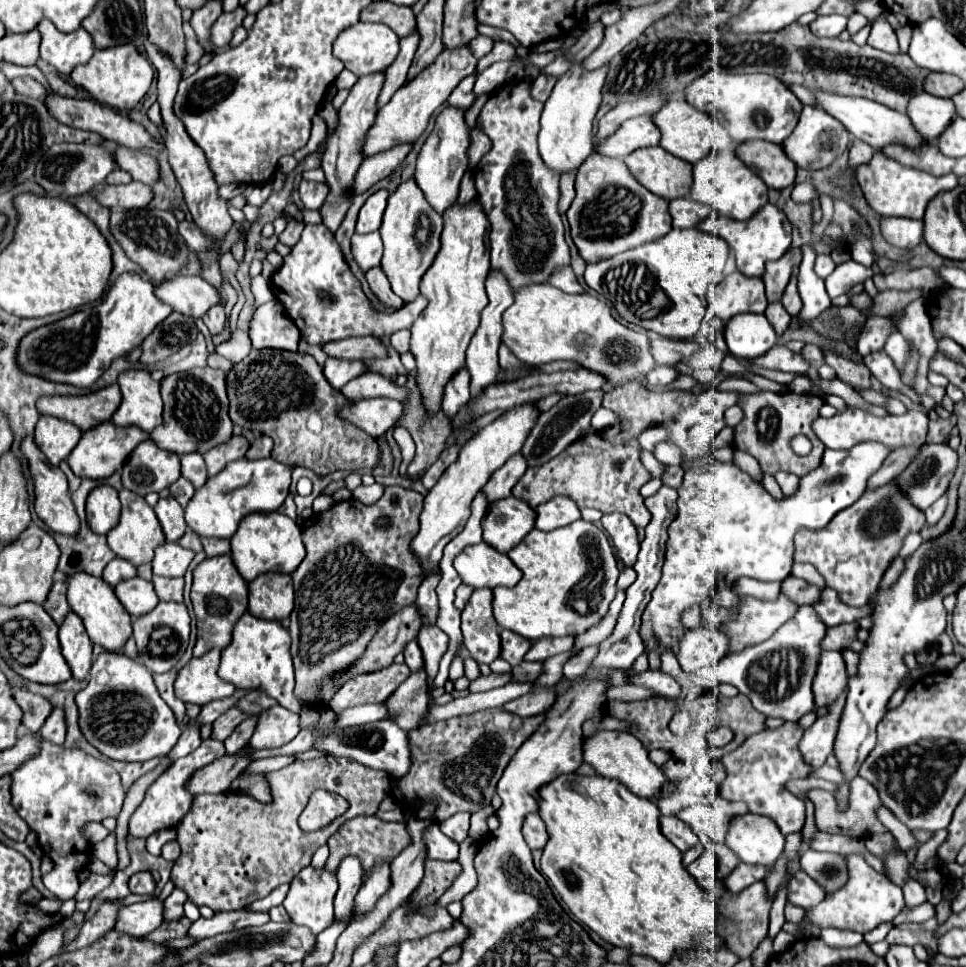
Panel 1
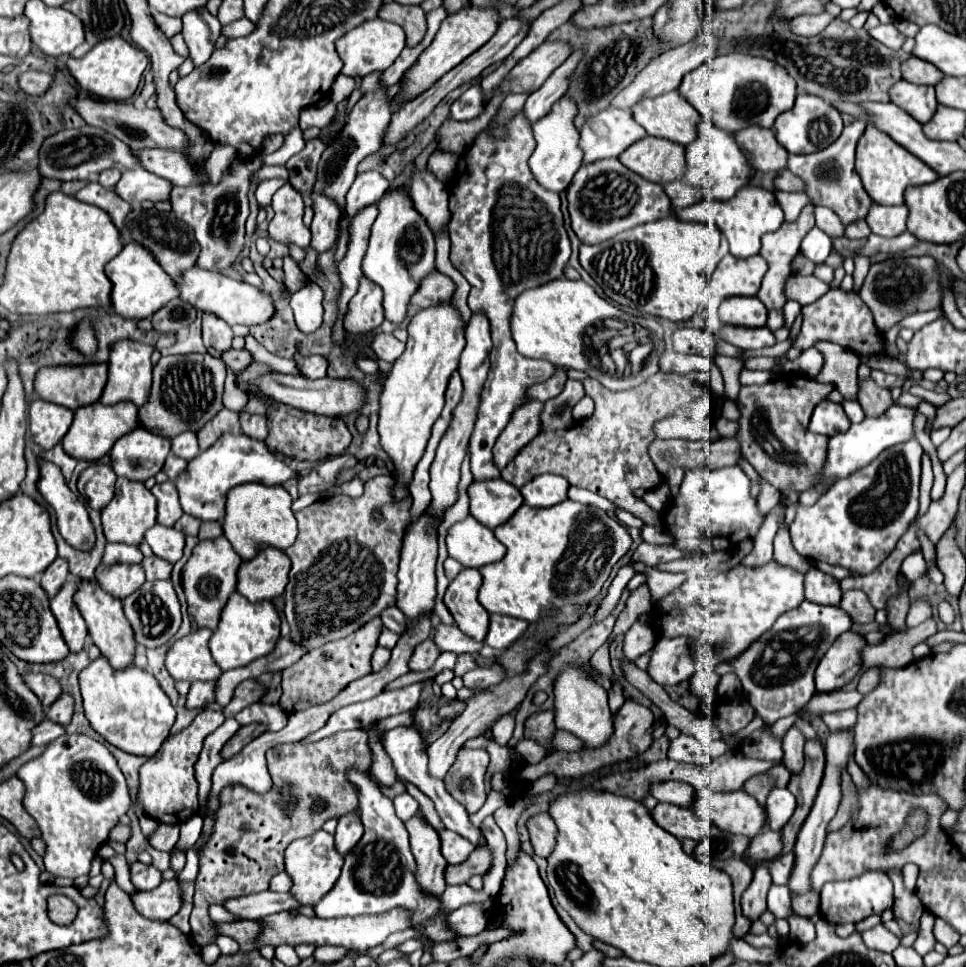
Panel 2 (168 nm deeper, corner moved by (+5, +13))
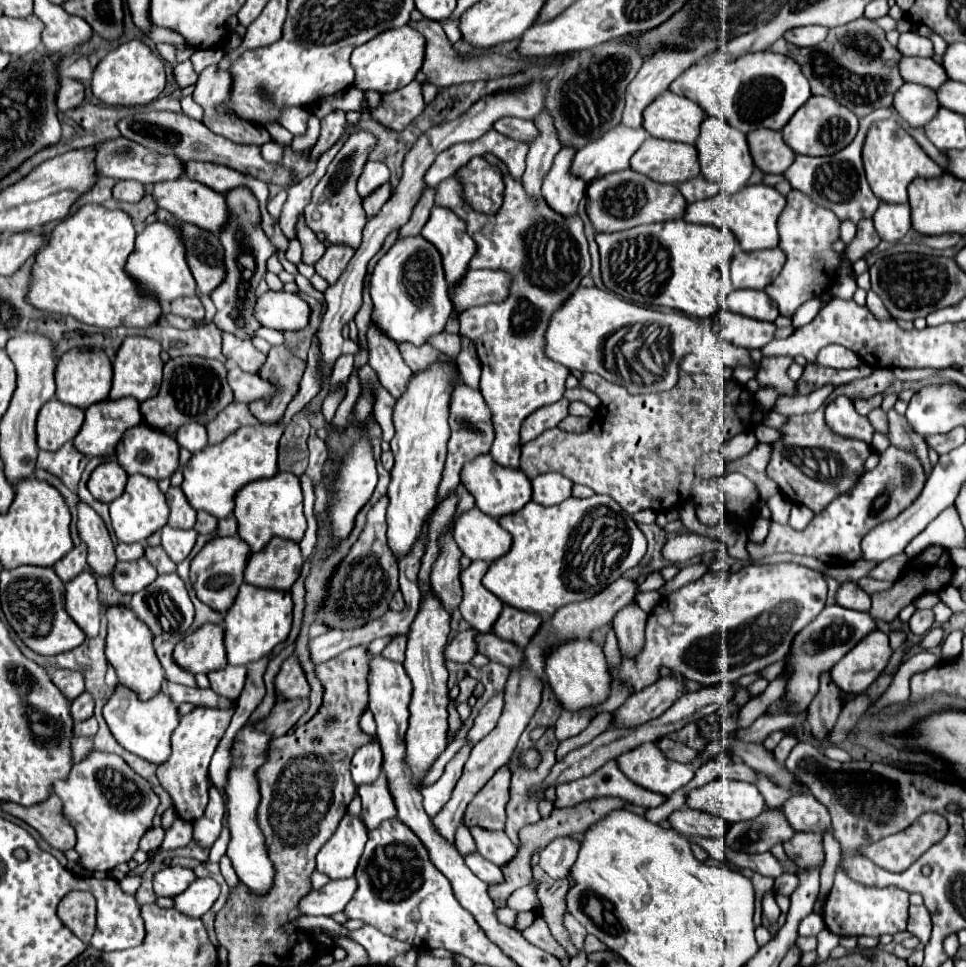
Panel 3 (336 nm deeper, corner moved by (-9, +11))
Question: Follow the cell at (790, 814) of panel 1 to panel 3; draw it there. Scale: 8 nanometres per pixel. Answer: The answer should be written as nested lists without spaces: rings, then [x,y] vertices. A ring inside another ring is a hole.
[[[814,797],[788,799],[788,803],[784,803],[782,809],[784,809],[784,813],[786,813],[794,831],[824,833],[824,831],[830,829],[830,813]]]

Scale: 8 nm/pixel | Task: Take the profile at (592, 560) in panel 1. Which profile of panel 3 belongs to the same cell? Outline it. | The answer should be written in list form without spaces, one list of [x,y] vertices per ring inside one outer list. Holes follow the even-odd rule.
[[[592,495],[586,499],[570,497],[564,503],[544,507],[540,503],[526,503],[522,511],[514,515],[504,515],[498,523],[512,535],[512,547],[506,555],[490,563],[482,585],[494,593],[502,603],[518,607],[522,611],[532,611],[538,615],[552,615],[560,607],[590,599],[622,577],[628,569],[638,565],[646,553],[646,537],[634,523],[634,519],[622,511],[622,507],[608,495]]]

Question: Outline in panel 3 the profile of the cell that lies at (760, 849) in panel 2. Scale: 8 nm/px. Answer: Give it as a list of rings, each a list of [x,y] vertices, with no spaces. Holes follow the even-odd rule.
[[[796,833],[790,841],[784,843],[786,855],[800,867],[822,867],[824,847],[822,837],[814,833]]]

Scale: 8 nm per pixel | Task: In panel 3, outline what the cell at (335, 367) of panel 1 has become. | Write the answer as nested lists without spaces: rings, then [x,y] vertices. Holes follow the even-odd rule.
[[[310,347],[308,353],[308,365],[300,383],[300,391],[298,395],[288,403],[288,409],[284,413],[284,417],[274,425],[264,425],[258,423],[254,427],[240,427],[238,431],[234,431],[232,435],[228,435],[222,443],[216,445],[206,445],[202,451],[196,451],[190,461],[184,465],[182,473],[184,473],[184,481],[182,481],[182,491],[188,499],[188,503],[200,511],[208,511],[210,515],[214,515],[216,519],[224,519],[228,515],[232,515],[234,511],[234,495],[238,489],[242,489],[246,483],[262,479],[262,477],[274,477],[278,473],[278,465],[276,465],[276,451],[278,451],[278,441],[284,433],[284,427],[290,423],[290,419],[304,409],[304,405],[308,401],[312,401],[318,395],[318,347]]]

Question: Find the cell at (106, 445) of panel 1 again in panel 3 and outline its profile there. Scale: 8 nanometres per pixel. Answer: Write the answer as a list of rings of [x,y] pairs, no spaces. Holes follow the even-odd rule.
[[[126,397],[126,399],[118,399],[118,401],[106,399],[100,403],[94,403],[86,409],[86,419],[84,419],[84,425],[80,427],[78,435],[74,437],[74,447],[88,457],[108,457],[114,453],[114,447],[120,441],[120,437],[124,435],[124,431],[130,427],[136,427],[140,421],[142,421],[140,403],[136,399]]]

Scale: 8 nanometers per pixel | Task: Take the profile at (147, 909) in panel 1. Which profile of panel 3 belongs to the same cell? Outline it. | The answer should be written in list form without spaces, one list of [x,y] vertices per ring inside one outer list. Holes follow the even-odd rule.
[[[206,877],[206,879],[196,879],[174,901],[176,901],[178,911],[182,911],[190,917],[202,917],[206,911],[210,911],[210,907],[218,899],[218,895],[220,895],[220,885],[214,879]]]

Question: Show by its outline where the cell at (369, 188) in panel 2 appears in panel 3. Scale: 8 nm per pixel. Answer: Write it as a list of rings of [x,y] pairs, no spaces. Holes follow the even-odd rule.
[[[368,161],[364,165],[364,171],[358,179],[358,193],[362,197],[368,197],[374,189],[378,189],[380,185],[384,185],[386,181],[390,181],[390,171],[384,163],[378,161]]]

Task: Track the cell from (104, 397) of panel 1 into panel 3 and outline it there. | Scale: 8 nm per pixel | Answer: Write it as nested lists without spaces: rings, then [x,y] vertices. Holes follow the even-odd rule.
[[[72,349],[66,351],[56,367],[56,399],[78,409],[88,409],[94,403],[108,399],[112,387],[112,363],[102,349]]]

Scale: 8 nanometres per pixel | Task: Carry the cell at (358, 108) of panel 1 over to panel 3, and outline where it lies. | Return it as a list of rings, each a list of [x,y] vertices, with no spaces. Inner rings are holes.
[[[330,245],[324,253],[324,257],[316,263],[316,273],[328,281],[328,285],[334,285],[342,271],[346,269],[348,261],[352,259],[354,249],[344,245]]]

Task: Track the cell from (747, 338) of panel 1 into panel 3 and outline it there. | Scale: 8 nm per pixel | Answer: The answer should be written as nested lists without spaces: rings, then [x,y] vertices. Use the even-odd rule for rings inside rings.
[[[734,289],[728,299],[728,307],[734,313],[760,319],[760,321],[774,321],[778,317],[776,303],[764,291],[738,291]]]

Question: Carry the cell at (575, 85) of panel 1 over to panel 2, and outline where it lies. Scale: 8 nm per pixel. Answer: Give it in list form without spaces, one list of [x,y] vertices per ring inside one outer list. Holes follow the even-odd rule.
[[[564,95],[564,97],[560,97],[560,101],[556,101],[556,105],[552,105],[552,109],[546,113],[546,117],[536,121],[536,125],[534,125],[534,137],[536,137],[538,145],[536,145],[528,165],[530,165],[536,181],[542,187],[546,187],[550,191],[556,191],[556,193],[564,191],[570,185],[574,173],[582,165],[582,155],[584,153],[580,153],[578,129],[574,127],[576,113],[578,113],[576,101],[568,95]]]

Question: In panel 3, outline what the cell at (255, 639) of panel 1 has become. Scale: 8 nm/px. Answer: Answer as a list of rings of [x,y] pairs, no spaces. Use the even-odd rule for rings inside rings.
[[[242,583],[234,605],[224,615],[224,643],[230,665],[248,665],[268,655],[276,645],[286,641],[292,629],[292,595],[288,591],[262,591]]]

